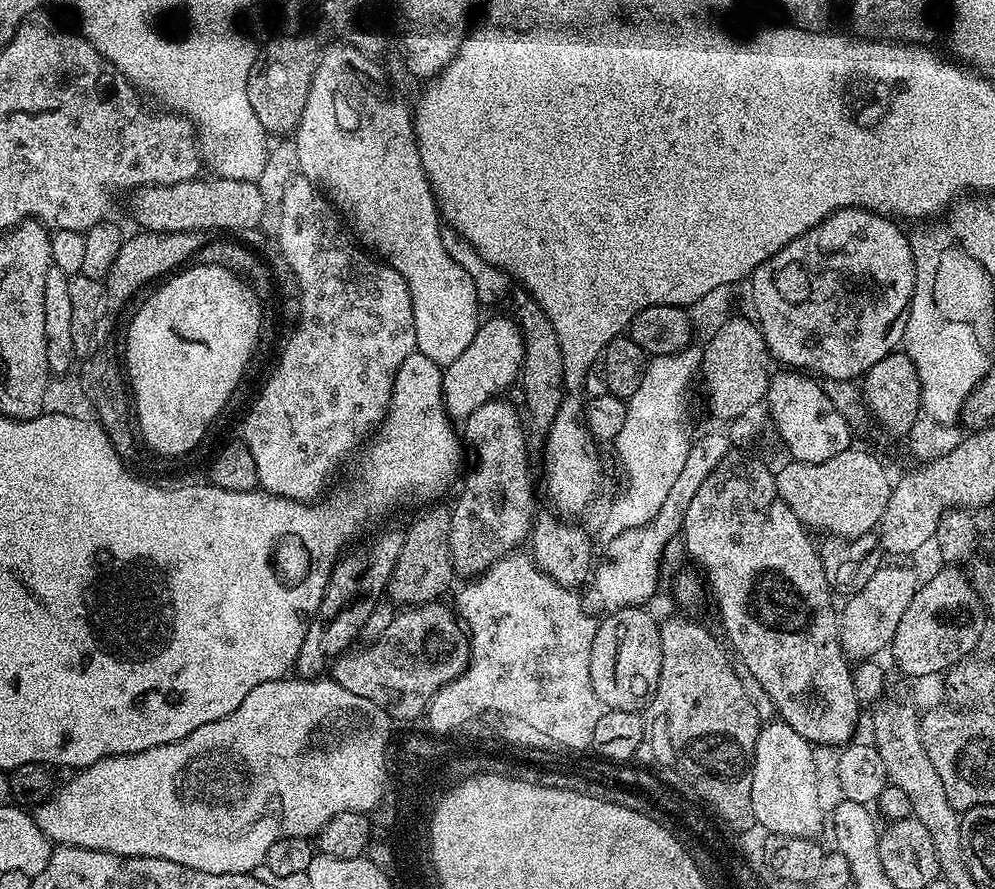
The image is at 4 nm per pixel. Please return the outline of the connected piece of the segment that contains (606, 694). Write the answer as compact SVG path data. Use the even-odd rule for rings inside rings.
M644 606L619 608L597 623L594 646L590 646L590 682L605 709L640 712L647 709L658 690L658 678L662 674L662 638L660 624L648 610Z

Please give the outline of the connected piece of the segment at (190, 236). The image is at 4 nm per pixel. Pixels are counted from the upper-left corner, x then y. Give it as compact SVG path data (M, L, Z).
M140 230L137 233L137 236L129 235L125 239L122 250L118 250L118 258L114 258L114 266L110 266L106 277L109 301L128 300L139 288L146 287L151 280L159 281L175 273L181 266L187 265L206 242L205 233L202 232L146 232Z

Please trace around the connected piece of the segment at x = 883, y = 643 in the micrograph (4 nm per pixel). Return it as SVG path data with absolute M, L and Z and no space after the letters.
M892 562L889 568L877 567L875 574L866 582L858 594L847 597L848 604L838 616L840 633L840 649L852 662L863 662L879 657L879 652L889 647L898 630L898 622L902 622L902 614L906 614L906 606L914 598L918 587L916 572L912 568L903 568L903 563Z

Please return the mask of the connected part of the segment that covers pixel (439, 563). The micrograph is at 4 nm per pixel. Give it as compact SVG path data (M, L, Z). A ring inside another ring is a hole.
M447 507L432 508L425 516L420 516L407 526L401 553L394 562L394 570L389 576L386 596L397 606L430 604L441 599L448 587L453 587L454 573L450 558L448 532L452 528L452 513Z

